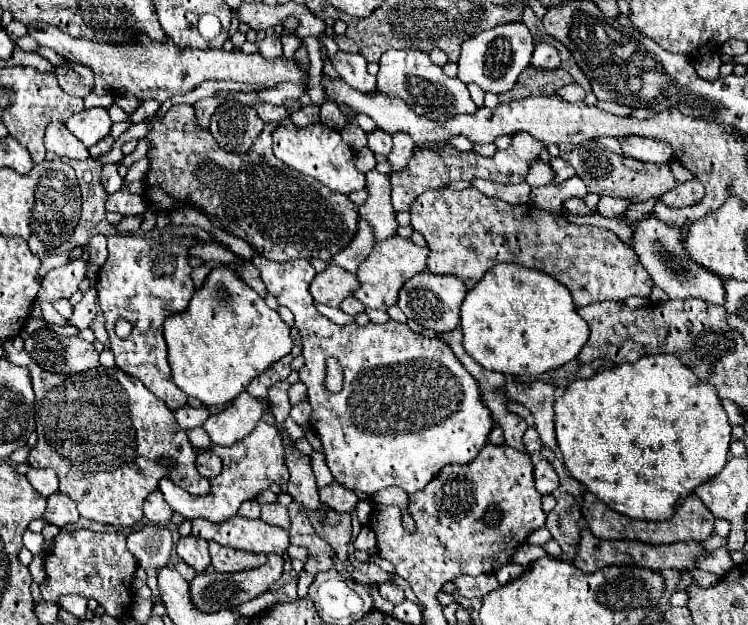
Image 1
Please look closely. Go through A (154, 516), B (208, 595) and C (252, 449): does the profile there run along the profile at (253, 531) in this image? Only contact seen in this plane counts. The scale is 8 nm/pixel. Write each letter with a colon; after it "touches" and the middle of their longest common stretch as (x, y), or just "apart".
A: apart
B: touches (275, 553)
C: touches (213, 522)

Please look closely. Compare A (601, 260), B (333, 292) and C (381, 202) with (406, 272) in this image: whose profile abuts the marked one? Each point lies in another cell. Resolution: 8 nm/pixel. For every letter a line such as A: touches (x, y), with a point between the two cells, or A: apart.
A: touches (427, 257)
B: touches (358, 284)
C: touches (386, 238)

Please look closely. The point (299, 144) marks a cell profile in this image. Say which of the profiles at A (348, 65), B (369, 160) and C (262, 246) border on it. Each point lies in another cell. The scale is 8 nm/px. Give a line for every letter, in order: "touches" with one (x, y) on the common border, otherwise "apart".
A: apart
B: touches (355, 164)
C: touches (298, 170)

